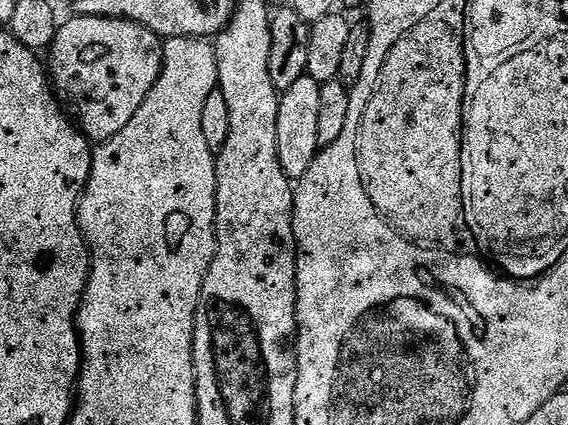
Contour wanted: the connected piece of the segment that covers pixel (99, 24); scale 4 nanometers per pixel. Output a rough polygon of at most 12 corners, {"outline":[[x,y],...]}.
{"outline":[[75,16],[46,66],[80,133],[134,120],[164,42],[130,20]]}

